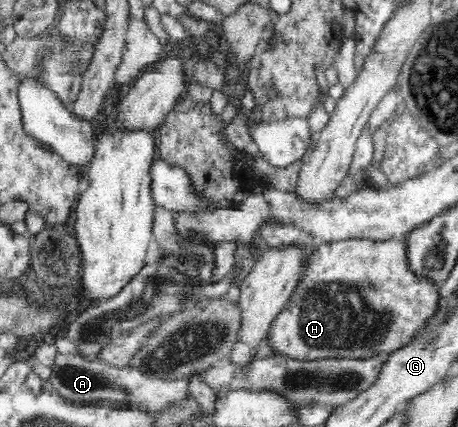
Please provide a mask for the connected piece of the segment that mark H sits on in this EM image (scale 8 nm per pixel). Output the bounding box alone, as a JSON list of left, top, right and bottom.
[268,238,441,360]

